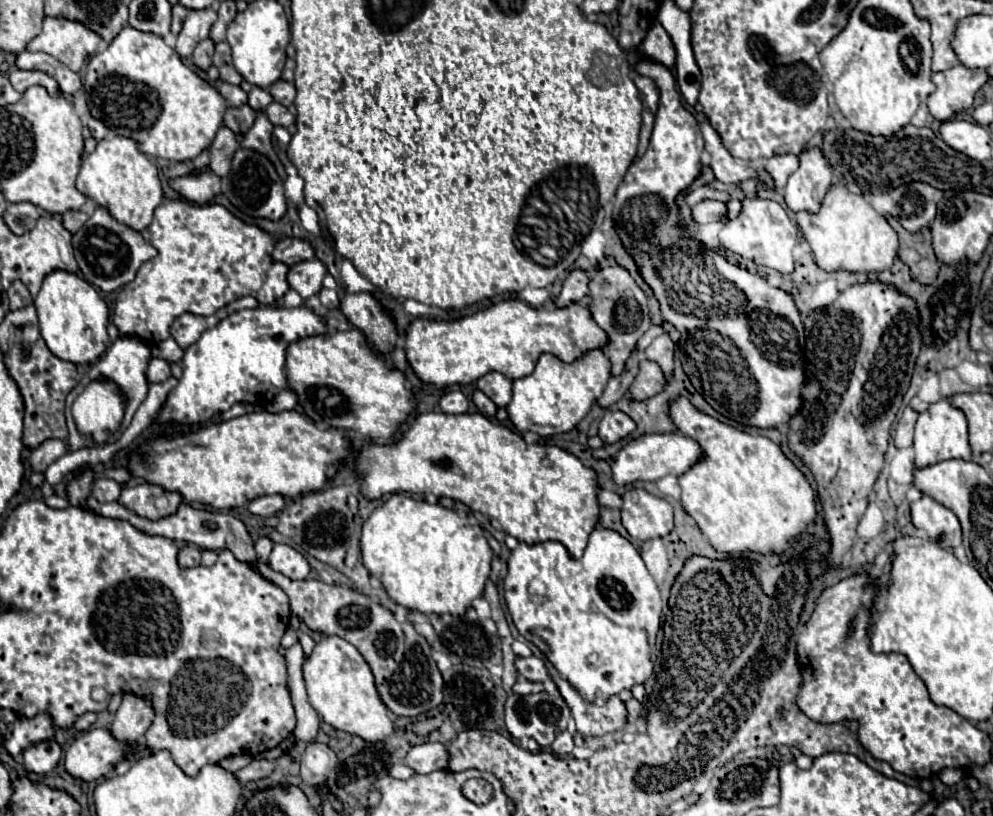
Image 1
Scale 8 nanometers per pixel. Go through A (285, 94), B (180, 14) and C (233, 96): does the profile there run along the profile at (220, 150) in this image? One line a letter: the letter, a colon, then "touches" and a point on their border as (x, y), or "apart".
A: apart
B: apart
C: apart

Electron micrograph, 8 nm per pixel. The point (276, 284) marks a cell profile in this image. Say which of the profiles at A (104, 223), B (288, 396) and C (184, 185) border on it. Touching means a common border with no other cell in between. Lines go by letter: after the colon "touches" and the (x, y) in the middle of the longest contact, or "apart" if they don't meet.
A: touches (142, 263)
B: apart
C: touches (195, 203)

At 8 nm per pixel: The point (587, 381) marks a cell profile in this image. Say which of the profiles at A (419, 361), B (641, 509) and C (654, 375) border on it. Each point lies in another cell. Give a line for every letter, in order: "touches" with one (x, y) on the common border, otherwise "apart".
A: touches (558, 358)
B: apart
C: apart

